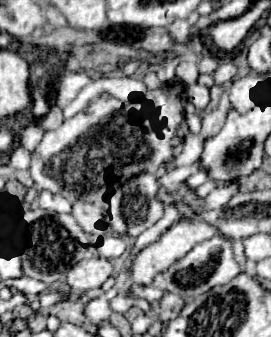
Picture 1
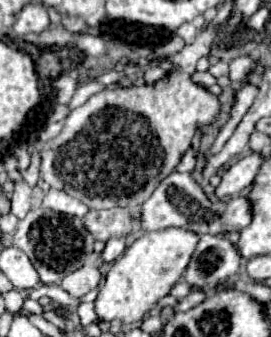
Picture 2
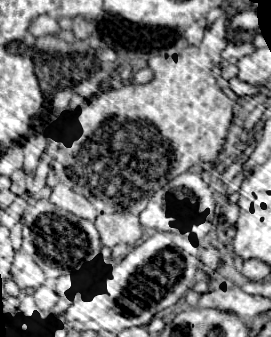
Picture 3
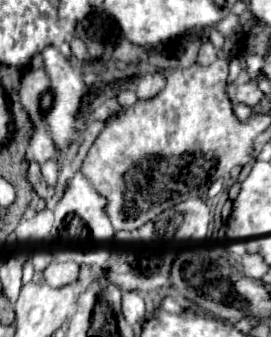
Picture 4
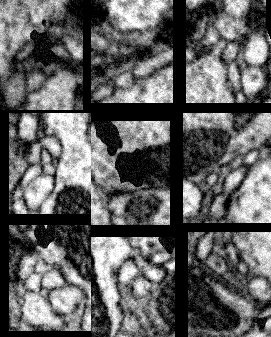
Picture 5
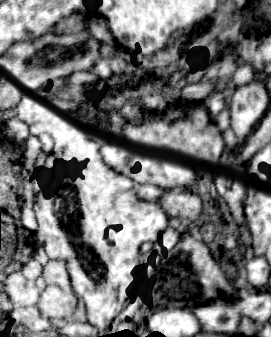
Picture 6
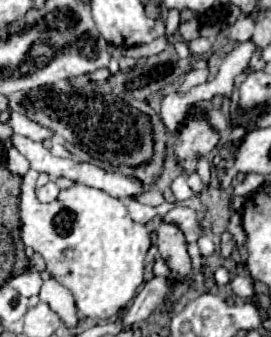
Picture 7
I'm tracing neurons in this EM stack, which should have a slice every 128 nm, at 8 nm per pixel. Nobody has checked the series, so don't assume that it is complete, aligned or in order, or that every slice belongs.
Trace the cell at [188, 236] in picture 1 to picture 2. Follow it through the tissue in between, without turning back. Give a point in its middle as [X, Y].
[142, 277]

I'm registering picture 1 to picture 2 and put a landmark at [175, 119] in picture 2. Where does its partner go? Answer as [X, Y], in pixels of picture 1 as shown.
[177, 117]

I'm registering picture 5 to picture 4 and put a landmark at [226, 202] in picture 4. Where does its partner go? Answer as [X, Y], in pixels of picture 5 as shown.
[225, 192]

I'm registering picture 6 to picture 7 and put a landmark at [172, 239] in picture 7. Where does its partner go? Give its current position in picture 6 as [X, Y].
[186, 221]

